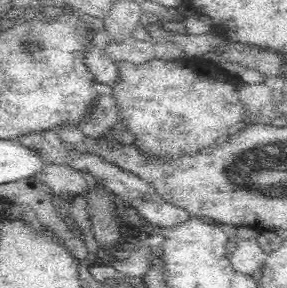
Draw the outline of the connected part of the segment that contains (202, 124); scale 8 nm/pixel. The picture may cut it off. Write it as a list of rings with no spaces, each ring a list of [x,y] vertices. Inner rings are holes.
[[[177,58],[173,61],[151,59],[135,67],[128,63],[117,63],[122,74],[122,83],[111,88],[112,98],[119,110],[119,121],[128,123],[129,132],[135,135],[135,145],[146,153],[173,157],[173,155],[195,155],[201,149],[209,150],[228,134],[231,125],[247,117],[248,107],[240,97],[239,80],[222,71],[217,65],[201,62],[197,58]]]

